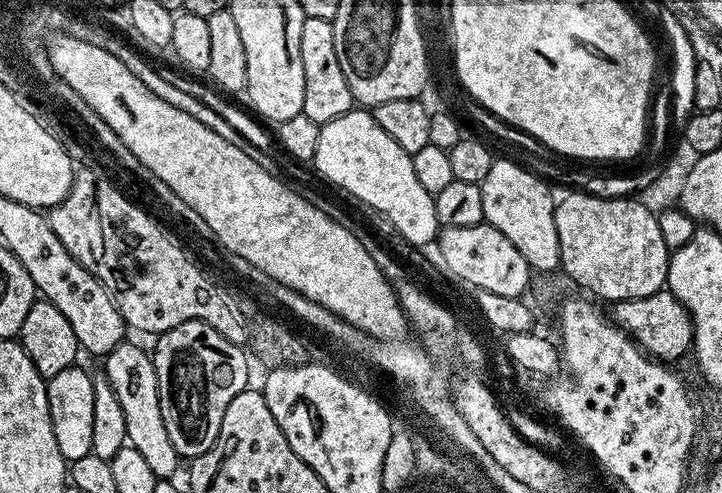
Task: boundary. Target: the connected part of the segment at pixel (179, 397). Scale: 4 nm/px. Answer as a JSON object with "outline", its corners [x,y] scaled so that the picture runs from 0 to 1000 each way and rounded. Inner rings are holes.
{"outline":[[[278,649],[252,653],[233,673],[220,675],[216,714],[209,716],[219,767],[219,815],[224,824],[224,856],[230,856],[230,880],[241,897],[241,913],[251,929],[270,929],[285,921],[307,872],[307,840],[313,824],[332,795],[345,785],[343,730],[339,708],[324,694],[313,694],[302,669]]]}

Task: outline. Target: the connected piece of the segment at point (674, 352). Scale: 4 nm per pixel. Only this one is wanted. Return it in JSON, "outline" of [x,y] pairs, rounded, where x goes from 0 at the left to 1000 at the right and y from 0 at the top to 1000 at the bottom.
{"outline":[[[916,588],[895,604],[852,611],[846,627],[846,647],[863,673],[870,675],[899,722],[916,734],[936,734],[960,712],[958,704],[958,639],[939,613],[931,592]]]}

